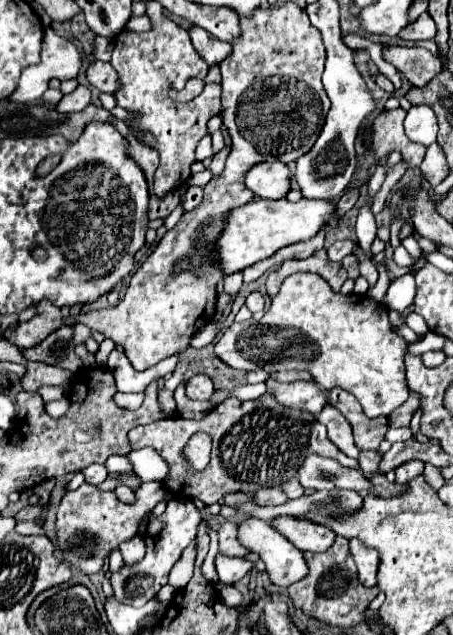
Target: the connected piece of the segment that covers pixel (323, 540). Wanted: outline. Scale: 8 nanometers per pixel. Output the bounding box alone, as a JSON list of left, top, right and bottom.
[272,515,334,553]

